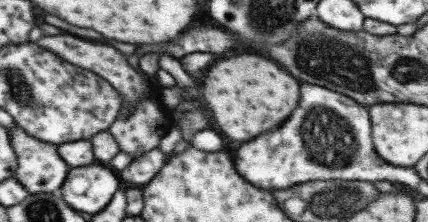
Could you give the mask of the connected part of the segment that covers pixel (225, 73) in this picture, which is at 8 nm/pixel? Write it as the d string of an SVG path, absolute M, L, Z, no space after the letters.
M240 54L218 60L210 66L202 82L202 100L206 102L218 130L230 140L244 142L246 138L254 138L286 120L298 102L298 82L264 58Z

